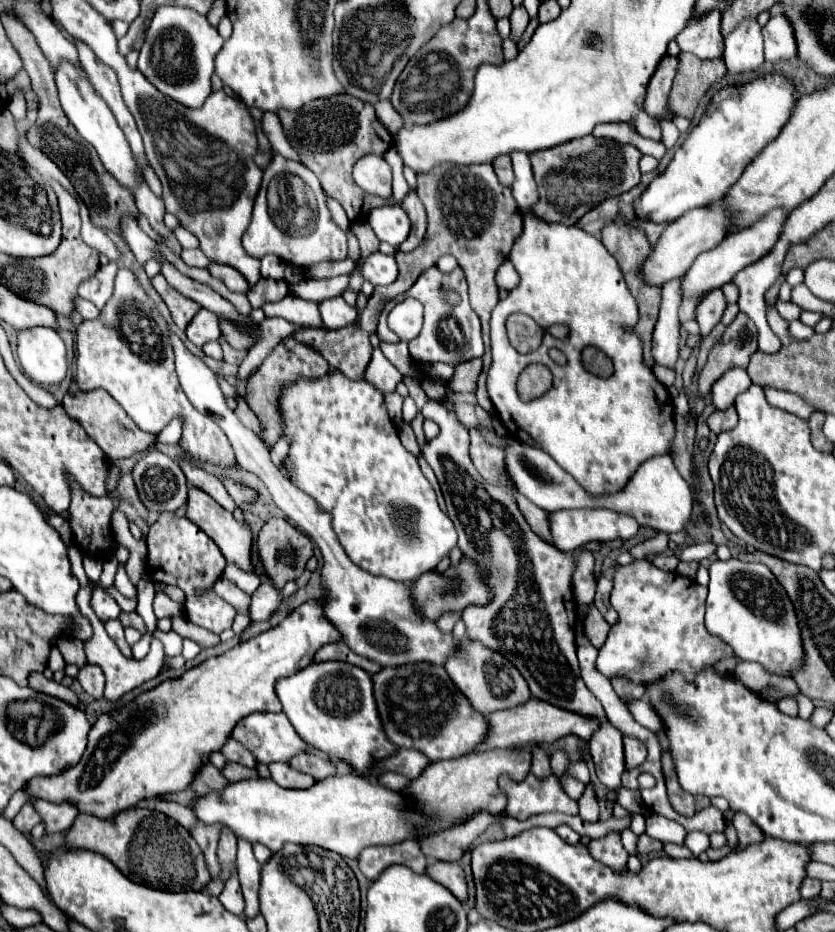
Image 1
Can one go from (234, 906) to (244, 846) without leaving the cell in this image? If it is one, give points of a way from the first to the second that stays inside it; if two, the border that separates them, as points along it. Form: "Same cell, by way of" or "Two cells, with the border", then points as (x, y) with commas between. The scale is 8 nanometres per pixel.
Two cells, with the border (236, 863), (239, 884), (245, 901), (245, 909), (242, 917)

